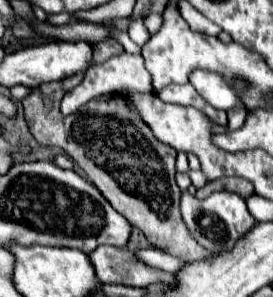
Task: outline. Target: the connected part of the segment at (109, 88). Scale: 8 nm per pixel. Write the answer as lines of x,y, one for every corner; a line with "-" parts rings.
123,53
123,55
117,55
117,57
111,57
109,61
105,63
99,63
99,65
93,65
87,73
85,73
85,79
75,87
71,89
63,101
61,101
61,113
63,115
71,115
75,113
81,105
85,105
89,99
95,99
95,97
101,97
105,93
117,93
117,91
143,91
143,93
153,93
151,91
151,75
149,71
145,69
143,65
143,57
141,55
131,55
131,53

